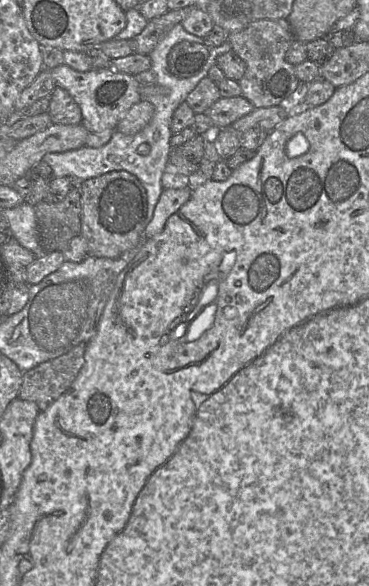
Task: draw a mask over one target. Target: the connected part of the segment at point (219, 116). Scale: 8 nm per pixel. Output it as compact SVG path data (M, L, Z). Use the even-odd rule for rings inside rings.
M243 96L219 98L206 112L216 129L231 126L236 120L249 114L254 105Z

